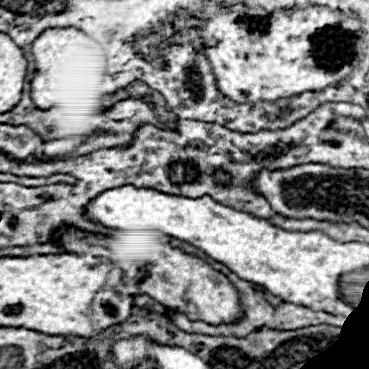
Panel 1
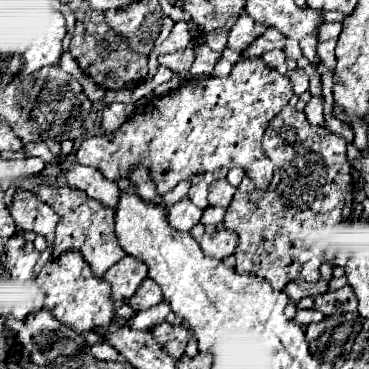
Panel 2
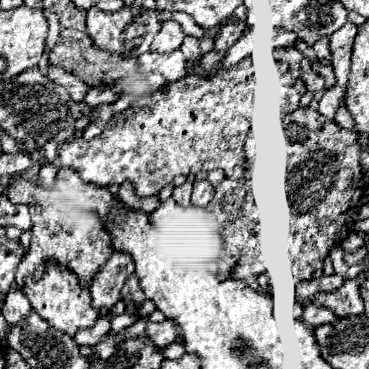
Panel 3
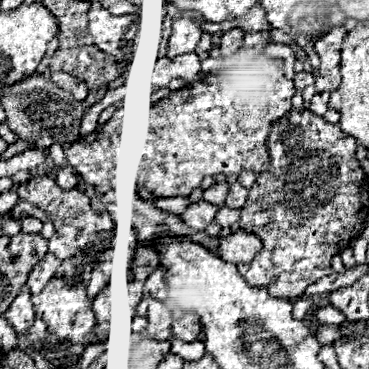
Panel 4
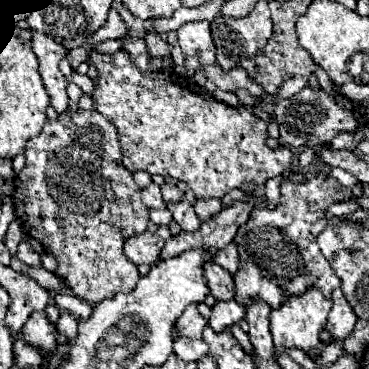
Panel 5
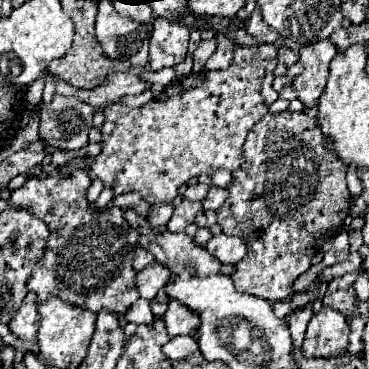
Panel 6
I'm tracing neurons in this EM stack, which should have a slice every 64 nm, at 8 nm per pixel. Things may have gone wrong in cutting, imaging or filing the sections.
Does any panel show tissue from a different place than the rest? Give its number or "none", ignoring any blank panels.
1

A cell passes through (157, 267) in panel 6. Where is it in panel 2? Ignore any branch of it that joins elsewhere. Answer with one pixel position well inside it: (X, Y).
(149, 295)

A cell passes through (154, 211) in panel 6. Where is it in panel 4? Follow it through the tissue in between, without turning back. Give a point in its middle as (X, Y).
(177, 206)

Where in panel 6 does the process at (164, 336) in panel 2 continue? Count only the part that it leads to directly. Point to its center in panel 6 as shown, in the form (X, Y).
(180, 322)

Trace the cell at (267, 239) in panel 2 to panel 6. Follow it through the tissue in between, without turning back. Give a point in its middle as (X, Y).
(289, 196)

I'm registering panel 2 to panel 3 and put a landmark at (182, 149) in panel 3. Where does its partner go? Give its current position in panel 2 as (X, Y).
(195, 149)

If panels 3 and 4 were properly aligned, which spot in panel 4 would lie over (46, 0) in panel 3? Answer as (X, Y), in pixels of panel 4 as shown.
(50, 0)

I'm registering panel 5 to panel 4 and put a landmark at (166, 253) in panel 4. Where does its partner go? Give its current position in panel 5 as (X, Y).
(212, 253)

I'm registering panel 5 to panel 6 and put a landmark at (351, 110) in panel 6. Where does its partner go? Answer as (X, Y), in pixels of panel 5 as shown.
(17, 110)

